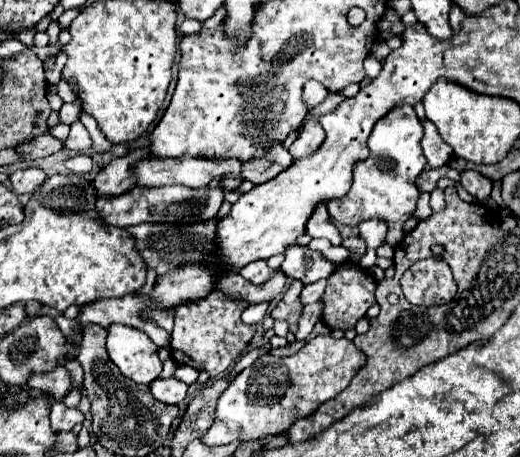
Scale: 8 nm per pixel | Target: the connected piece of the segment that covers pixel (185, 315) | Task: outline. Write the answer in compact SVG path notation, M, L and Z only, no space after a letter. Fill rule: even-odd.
M217 291L209 293L203 301L179 305L175 309L175 325L169 341L169 351L175 363L205 371L211 379L223 375L237 361L237 357L245 351L251 337L255 335L255 327L241 321L241 313L245 311L245 307L245 301L233 301Z

